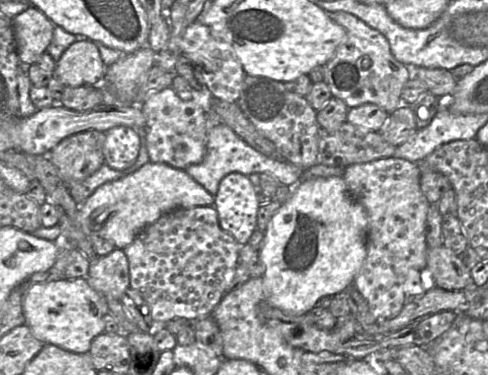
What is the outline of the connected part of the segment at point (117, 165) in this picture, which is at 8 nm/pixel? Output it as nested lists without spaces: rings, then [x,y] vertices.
[[[117,126],[105,132],[103,154],[105,163],[114,170],[125,170],[137,160],[140,150],[138,133],[127,126]]]

